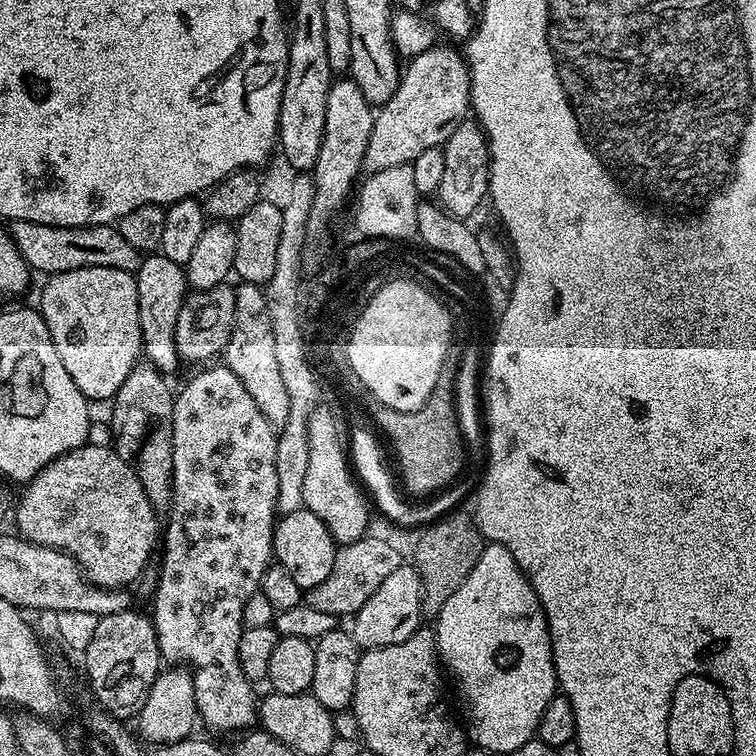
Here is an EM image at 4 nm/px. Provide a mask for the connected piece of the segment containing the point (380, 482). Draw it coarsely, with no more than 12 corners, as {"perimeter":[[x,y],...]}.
{"perimeter":[[371,413],[349,420],[348,453],[359,483],[390,521],[420,528],[471,497],[463,477],[427,502],[394,481]]}

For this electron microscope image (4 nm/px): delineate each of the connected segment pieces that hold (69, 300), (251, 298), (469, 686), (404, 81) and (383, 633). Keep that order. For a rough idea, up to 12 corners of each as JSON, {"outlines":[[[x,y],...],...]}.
{"outlines":[[[57,272],[38,311],[89,401],[142,356],[135,275]],[[258,284],[235,285],[222,360],[280,430],[290,393]],[[485,543],[434,625],[466,732],[510,754],[558,692],[548,619]],[[436,42],[375,113],[363,171],[411,165],[469,115],[468,61]],[[415,567],[391,572],[351,617],[362,650],[397,646],[422,627]]]}

